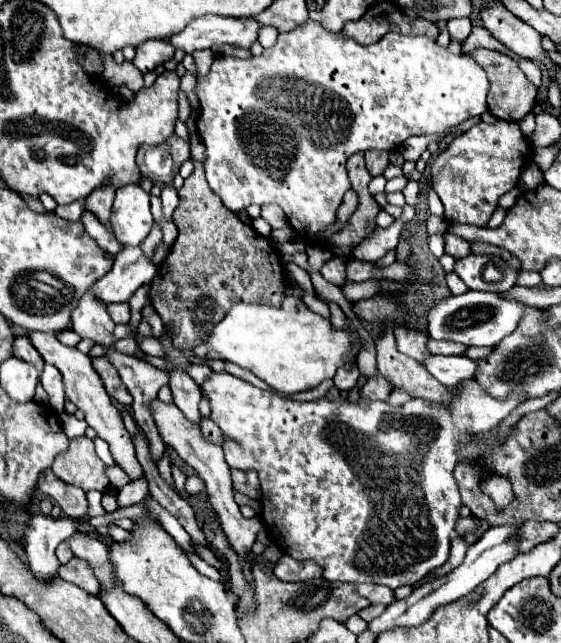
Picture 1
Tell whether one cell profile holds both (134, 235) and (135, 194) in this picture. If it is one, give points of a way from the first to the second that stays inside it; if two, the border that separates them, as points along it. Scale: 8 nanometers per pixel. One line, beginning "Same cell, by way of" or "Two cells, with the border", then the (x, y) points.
Same cell, by way of (132, 213)

